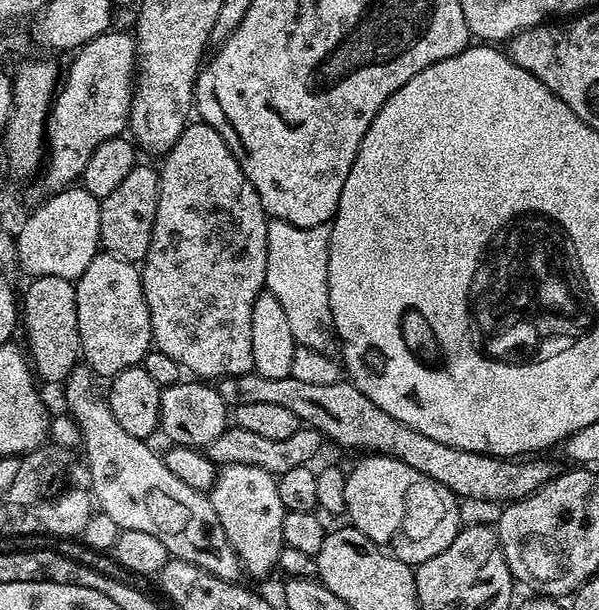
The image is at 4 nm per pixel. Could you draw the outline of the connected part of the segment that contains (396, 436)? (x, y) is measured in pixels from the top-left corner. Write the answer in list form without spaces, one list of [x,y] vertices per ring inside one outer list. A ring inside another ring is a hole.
[[[248,372],[239,377],[223,377],[216,388],[220,399],[228,407],[244,407],[244,403],[276,403],[296,415],[307,429],[322,434],[327,442],[335,441],[346,449],[366,449],[367,454],[395,457],[408,467],[416,467],[424,475],[436,479],[448,487],[459,499],[471,497],[474,501],[519,501],[532,495],[558,476],[560,466],[554,461],[535,459],[503,459],[487,457],[484,453],[464,451],[460,447],[448,447],[448,443],[436,443],[428,435],[392,419],[388,411],[380,411],[368,395],[364,395],[349,380],[336,383],[304,383],[289,376],[284,379],[264,379],[264,375]],[[536,460],[536,461],[534,461]]]

